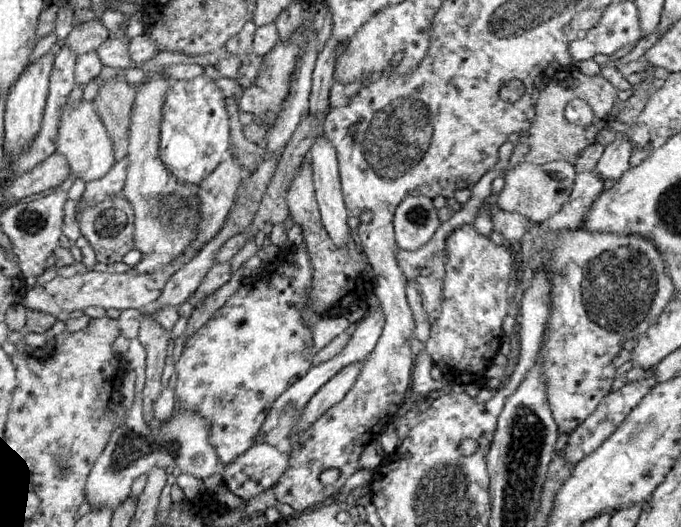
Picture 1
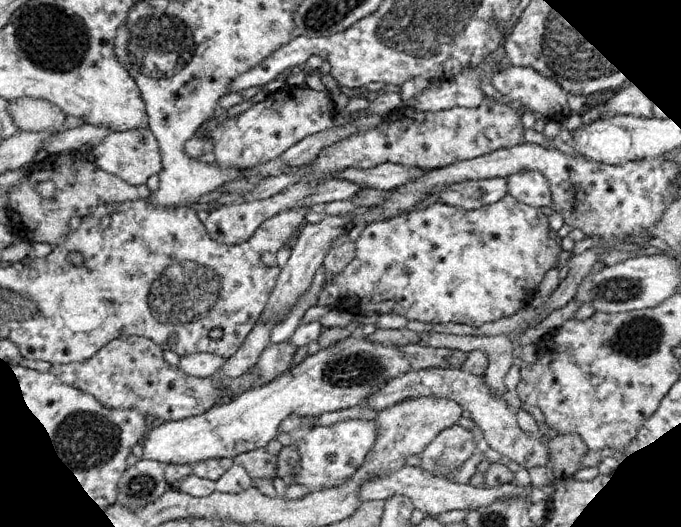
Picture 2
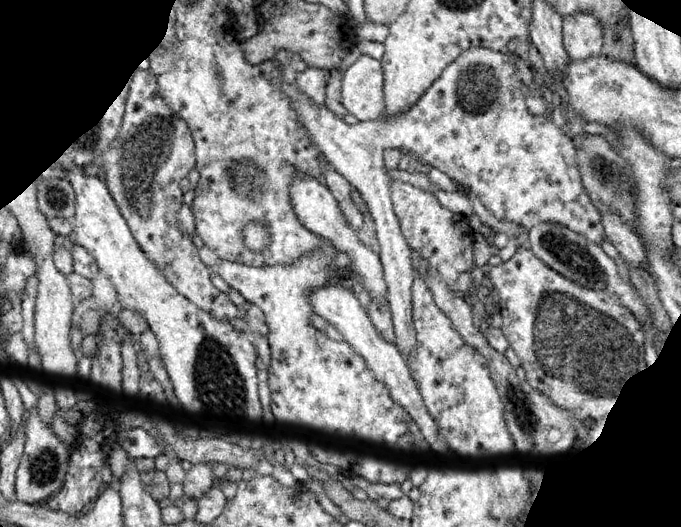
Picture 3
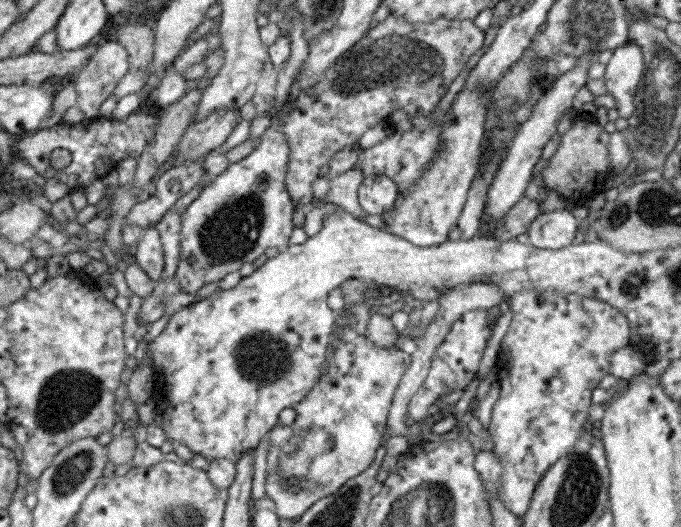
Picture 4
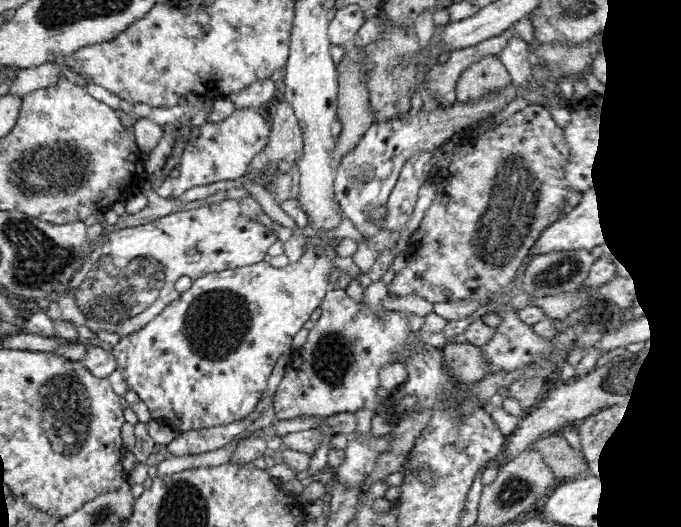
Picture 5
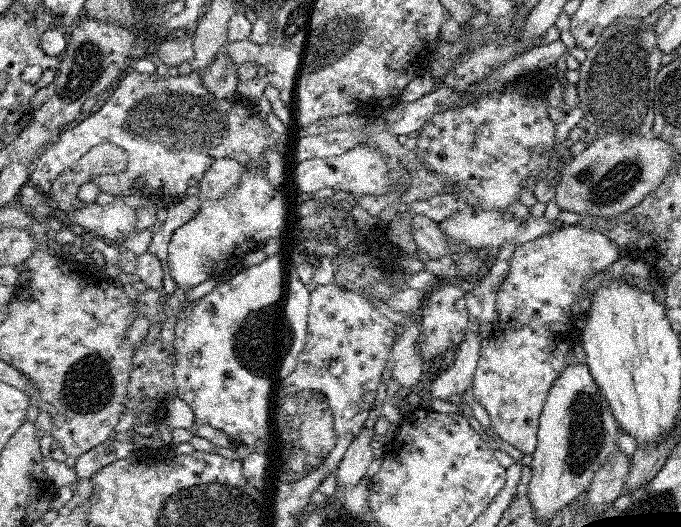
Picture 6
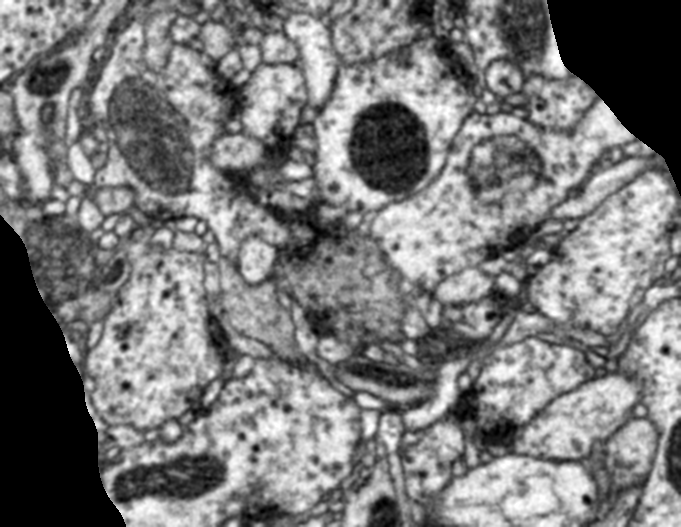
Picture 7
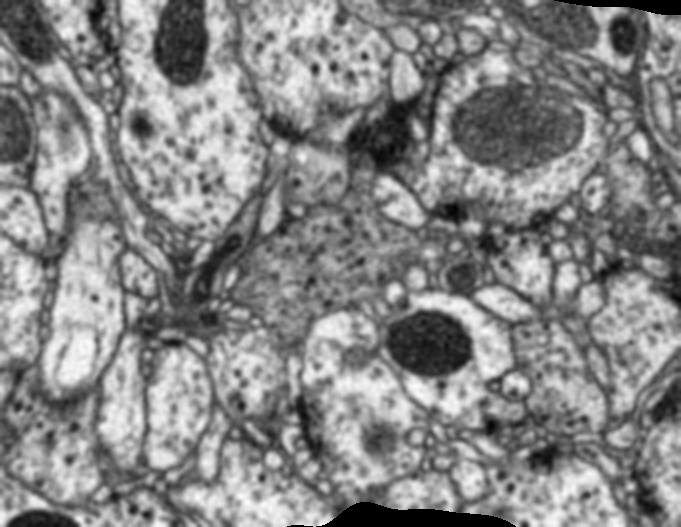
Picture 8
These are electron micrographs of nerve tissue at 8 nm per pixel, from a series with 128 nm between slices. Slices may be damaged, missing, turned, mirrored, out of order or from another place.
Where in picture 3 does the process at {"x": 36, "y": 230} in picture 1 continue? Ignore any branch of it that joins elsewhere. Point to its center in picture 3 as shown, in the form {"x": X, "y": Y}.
{"x": 102, "y": 525}

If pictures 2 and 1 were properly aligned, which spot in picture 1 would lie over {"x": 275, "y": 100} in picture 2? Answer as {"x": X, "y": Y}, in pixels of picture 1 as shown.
{"x": 490, "y": 334}

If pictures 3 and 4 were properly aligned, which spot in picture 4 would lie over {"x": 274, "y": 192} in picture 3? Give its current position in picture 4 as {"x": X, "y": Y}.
{"x": 424, "y": 195}

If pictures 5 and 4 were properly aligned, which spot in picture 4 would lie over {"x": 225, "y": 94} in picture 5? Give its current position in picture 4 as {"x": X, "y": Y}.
{"x": 500, "y": 357}

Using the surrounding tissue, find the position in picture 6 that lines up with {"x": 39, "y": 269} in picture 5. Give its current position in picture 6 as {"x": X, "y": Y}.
{"x": 321, "y": 516}

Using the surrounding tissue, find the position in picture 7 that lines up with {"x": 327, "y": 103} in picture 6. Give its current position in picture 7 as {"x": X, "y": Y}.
{"x": 196, "y": 301}

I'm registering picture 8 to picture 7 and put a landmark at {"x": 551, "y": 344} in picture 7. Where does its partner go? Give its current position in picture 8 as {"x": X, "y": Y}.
{"x": 195, "y": 438}

